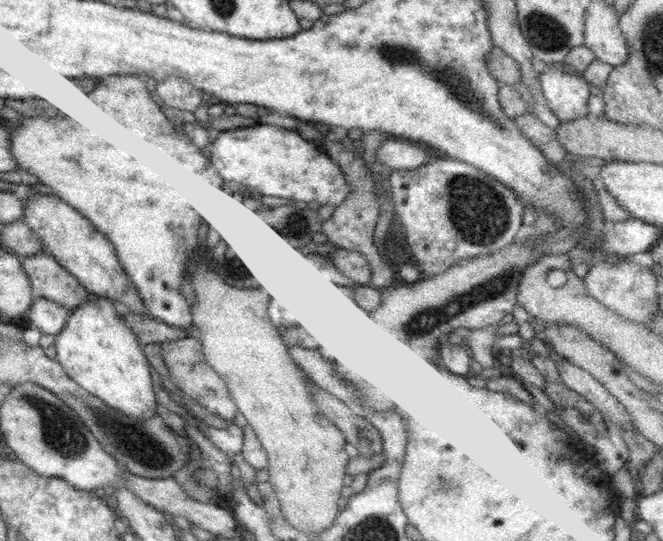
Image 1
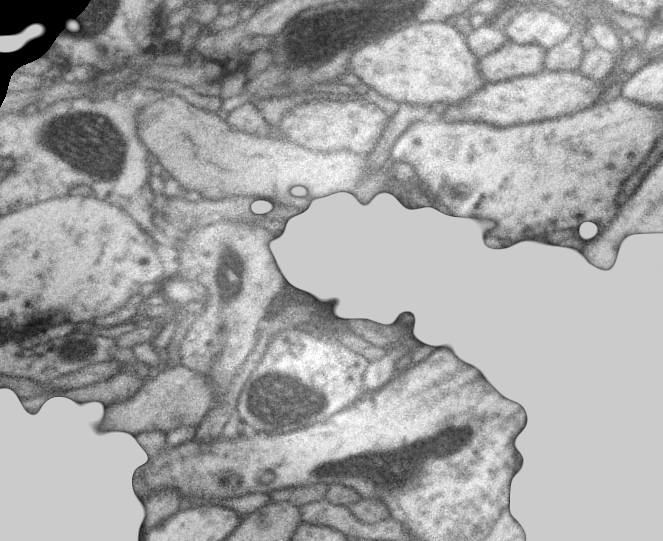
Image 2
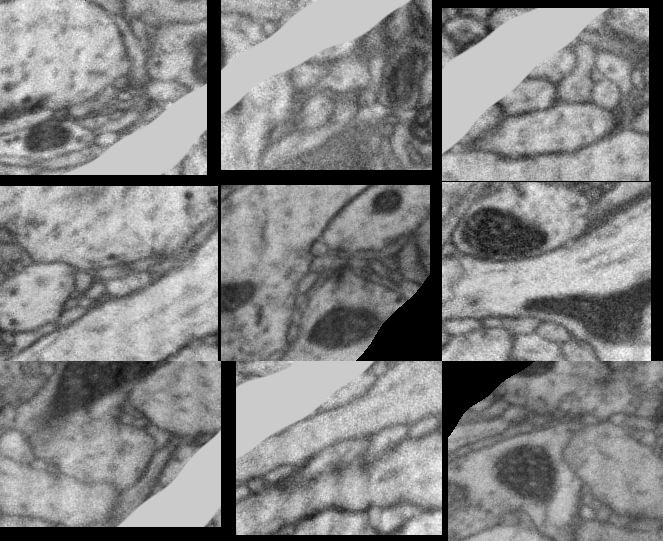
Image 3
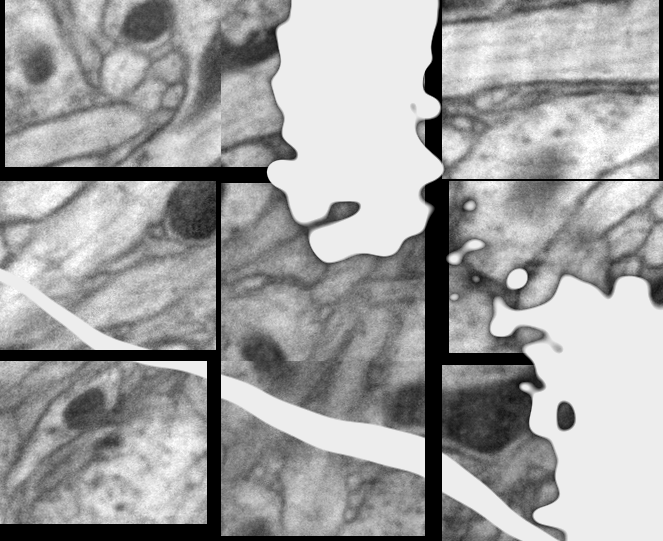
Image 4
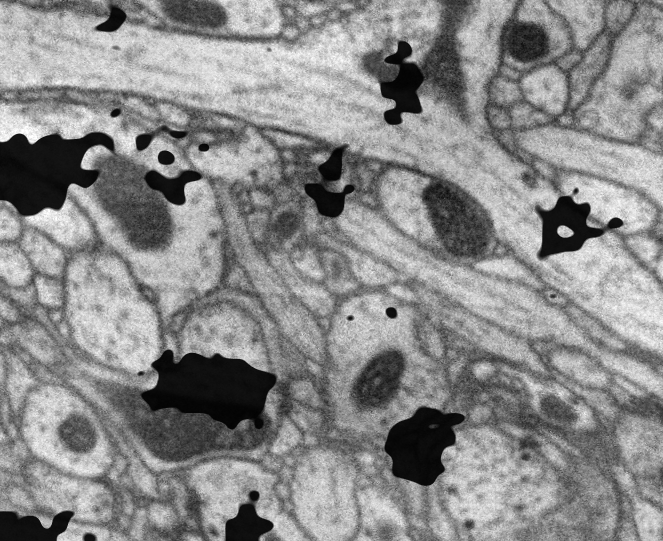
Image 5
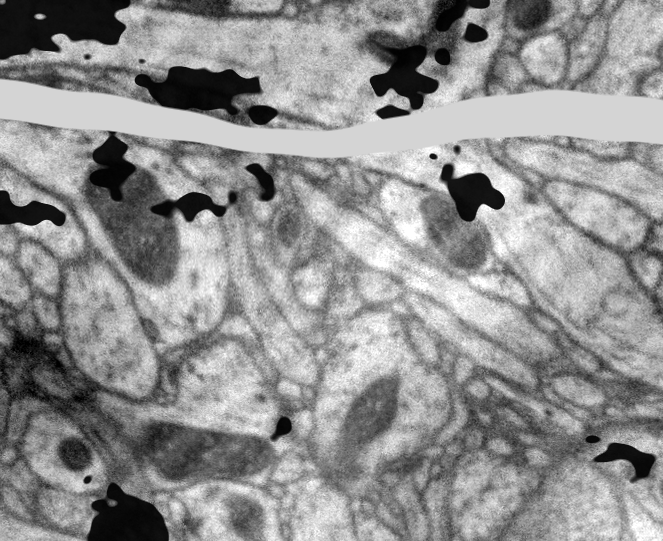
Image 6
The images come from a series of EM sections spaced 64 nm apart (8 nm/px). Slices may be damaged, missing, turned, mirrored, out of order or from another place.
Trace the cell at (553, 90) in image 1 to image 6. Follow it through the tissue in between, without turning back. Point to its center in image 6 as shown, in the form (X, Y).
(544, 57)

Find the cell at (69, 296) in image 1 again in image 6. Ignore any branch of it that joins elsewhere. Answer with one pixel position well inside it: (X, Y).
(45, 274)

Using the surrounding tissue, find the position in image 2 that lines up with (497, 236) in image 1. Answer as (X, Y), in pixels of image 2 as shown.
(247, 400)

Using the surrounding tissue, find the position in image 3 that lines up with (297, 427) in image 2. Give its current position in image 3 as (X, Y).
(509, 260)

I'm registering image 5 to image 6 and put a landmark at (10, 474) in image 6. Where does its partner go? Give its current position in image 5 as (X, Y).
(11, 459)

